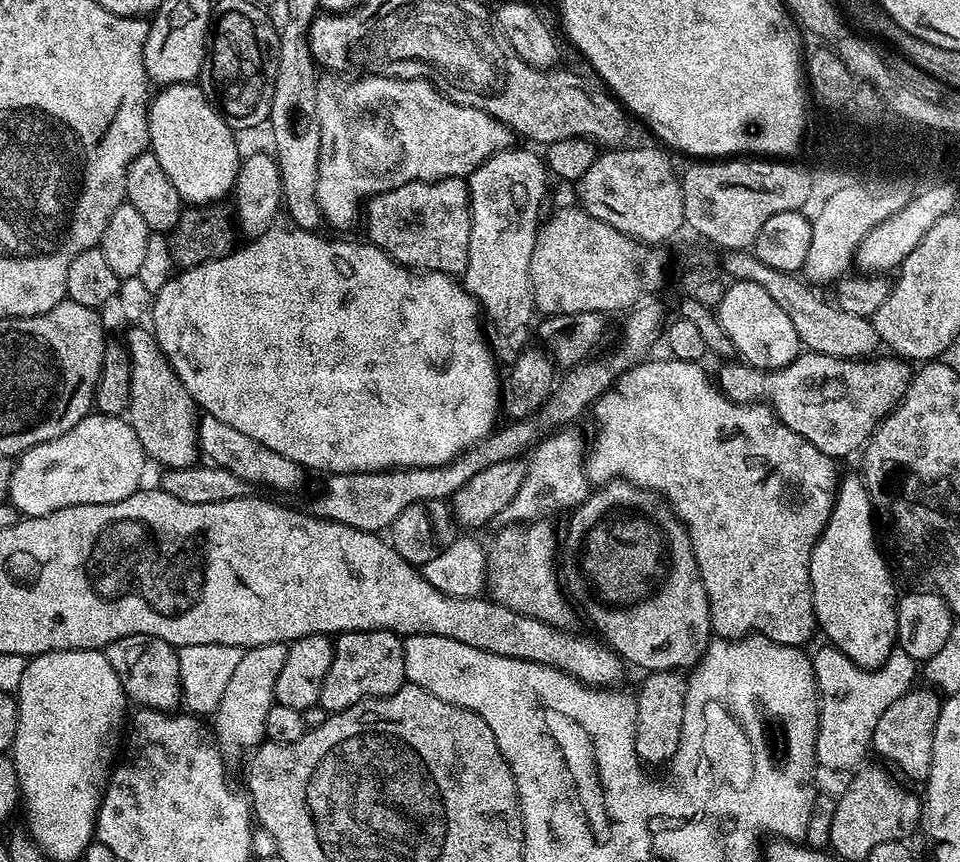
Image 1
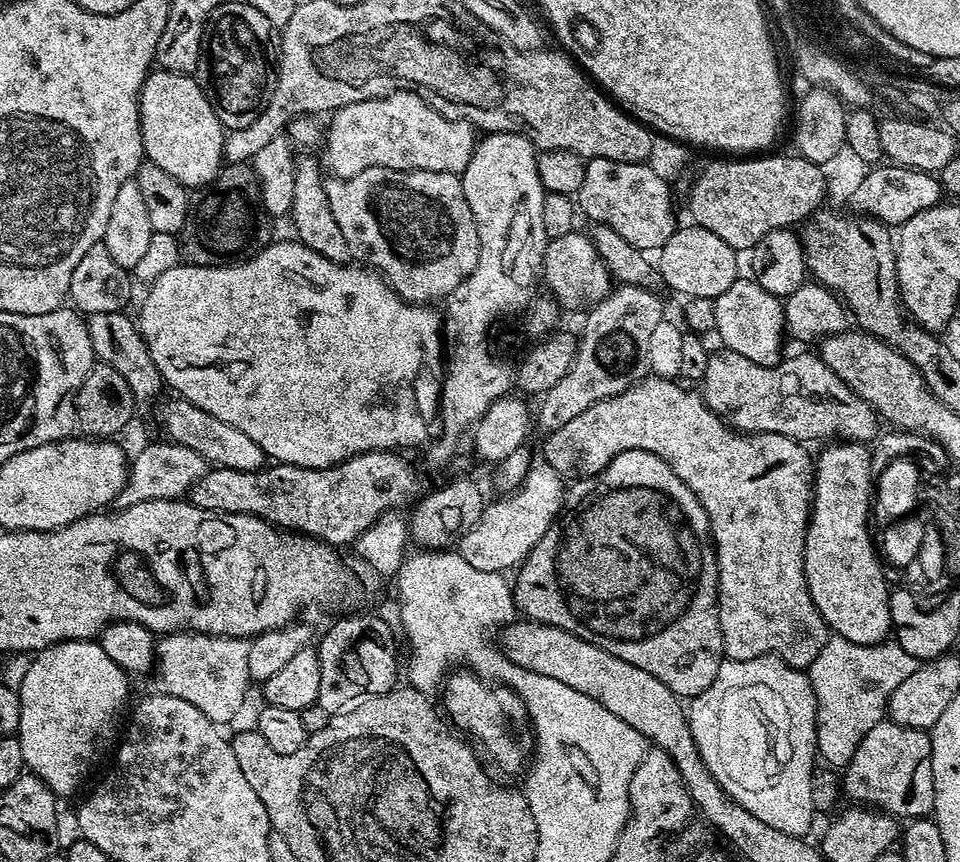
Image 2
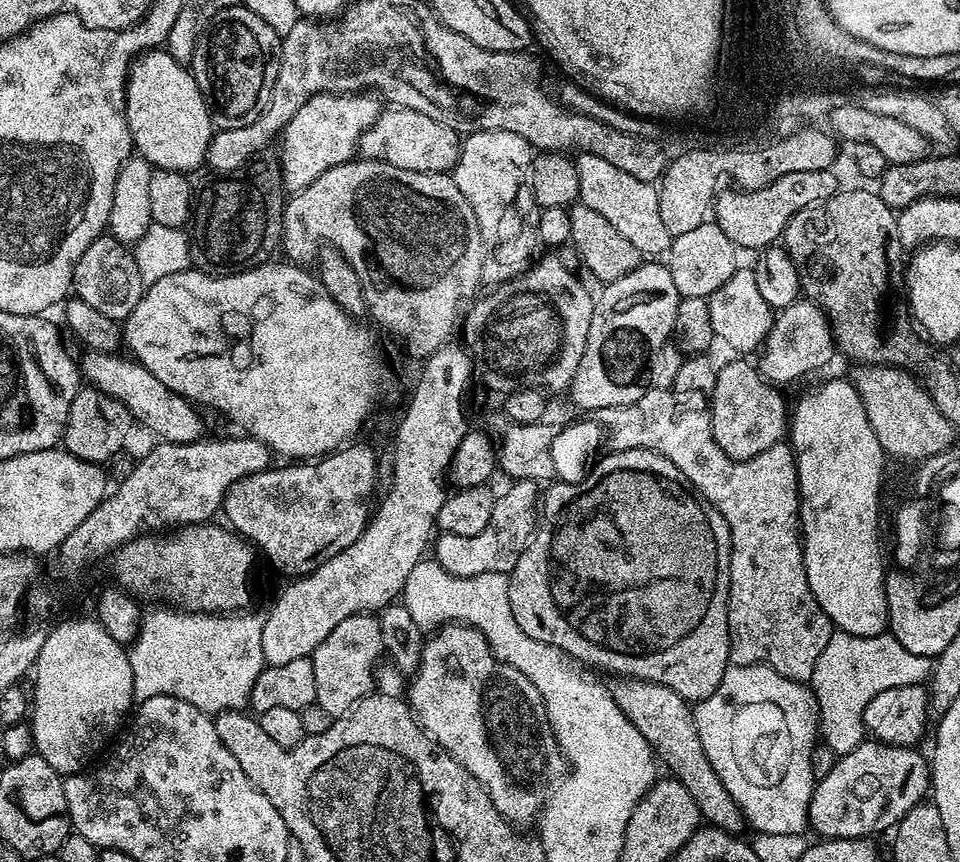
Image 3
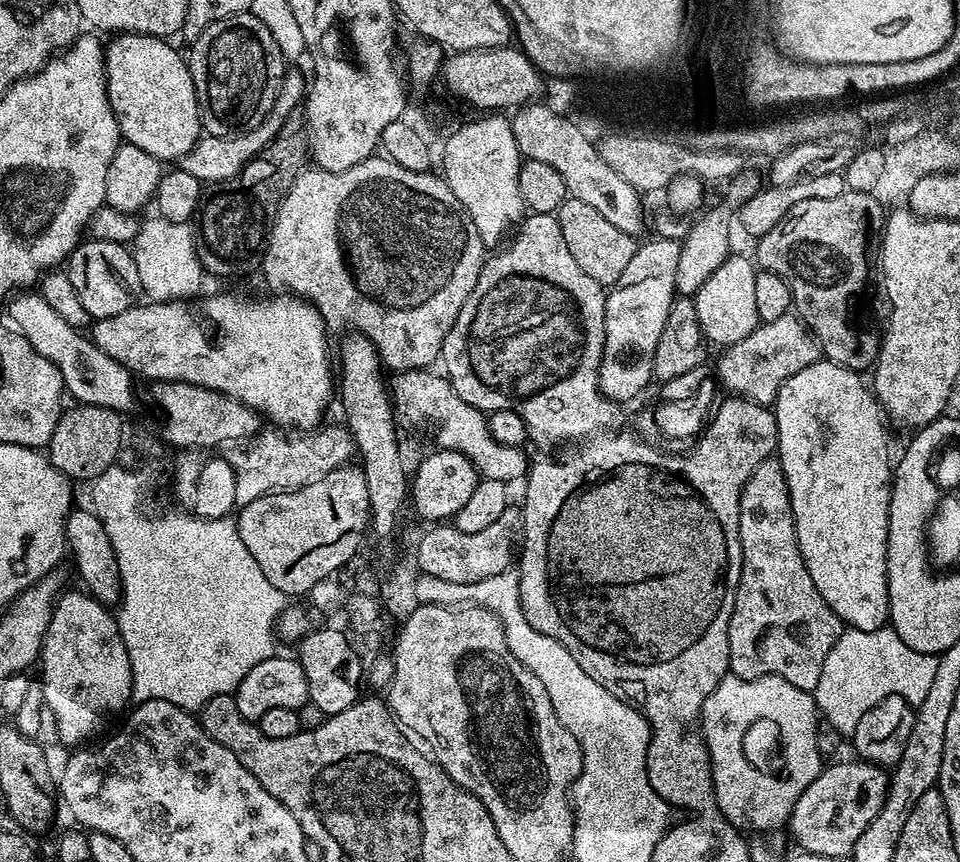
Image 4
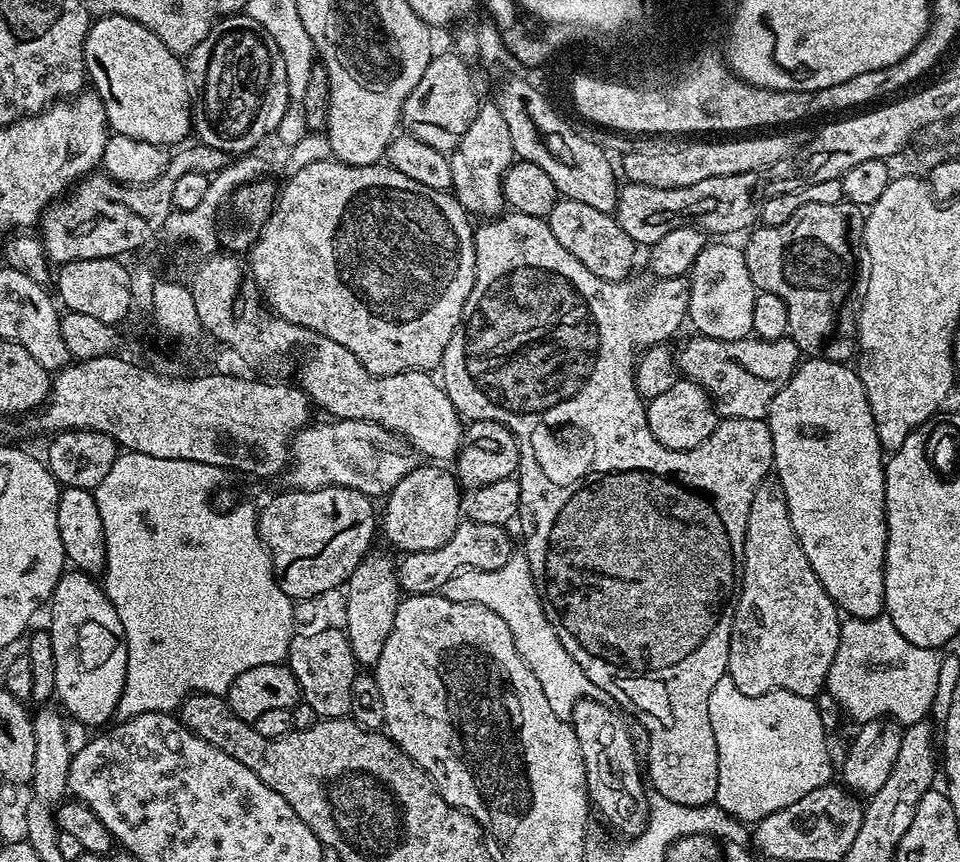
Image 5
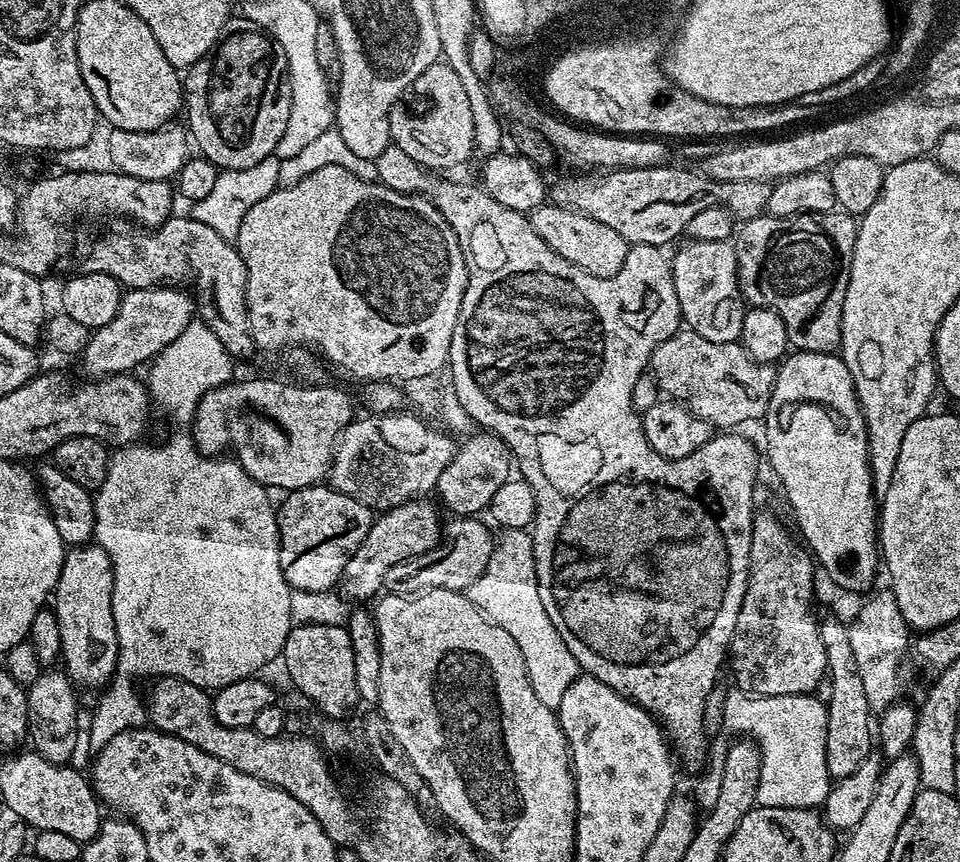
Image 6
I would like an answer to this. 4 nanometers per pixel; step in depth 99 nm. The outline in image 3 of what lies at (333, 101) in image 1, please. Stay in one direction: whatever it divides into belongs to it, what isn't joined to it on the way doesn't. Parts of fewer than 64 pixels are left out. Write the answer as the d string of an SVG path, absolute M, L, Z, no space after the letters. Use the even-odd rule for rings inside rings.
M392 106L381 111L379 118L360 136L358 152L365 160L382 160L386 164L393 164L399 168L418 168L425 172L451 173L460 157L461 143L461 133L455 132L450 126L442 122L434 122L434 118L426 118L426 114L418 114L418 110Z

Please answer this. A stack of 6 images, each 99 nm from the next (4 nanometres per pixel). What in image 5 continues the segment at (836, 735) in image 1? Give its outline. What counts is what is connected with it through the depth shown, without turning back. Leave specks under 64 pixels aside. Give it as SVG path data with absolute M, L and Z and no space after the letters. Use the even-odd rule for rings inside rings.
M881 614L869 620L848 618L840 626L838 654L834 654L826 689L836 699L841 713L845 717L853 716L856 722L878 720L889 716L896 722L918 724L932 711L942 662L943 655L937 649L919 648L906 642L906 638L898 634L898 626L890 622L887 614Z

